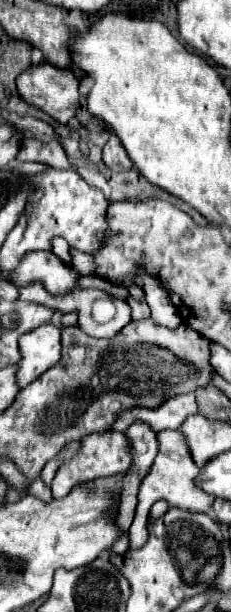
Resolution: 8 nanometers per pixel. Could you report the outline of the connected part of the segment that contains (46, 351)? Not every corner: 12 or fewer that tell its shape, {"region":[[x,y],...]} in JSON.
{"region":[[43,324],[19,338],[17,388],[61,358],[61,326]]}

